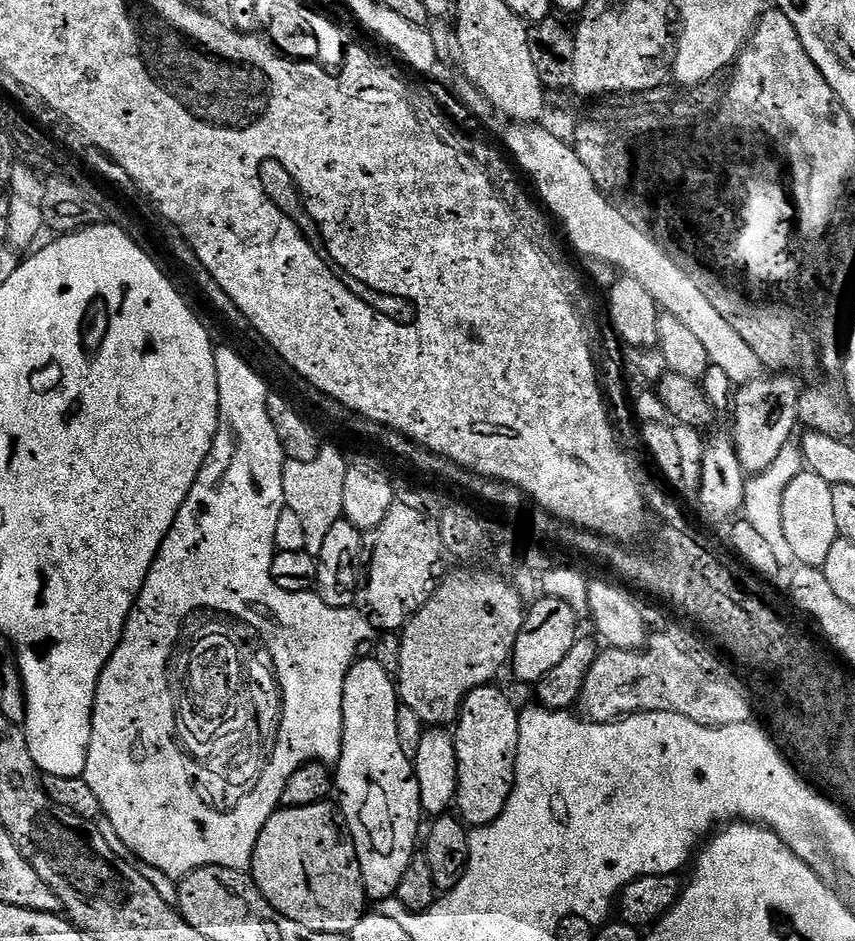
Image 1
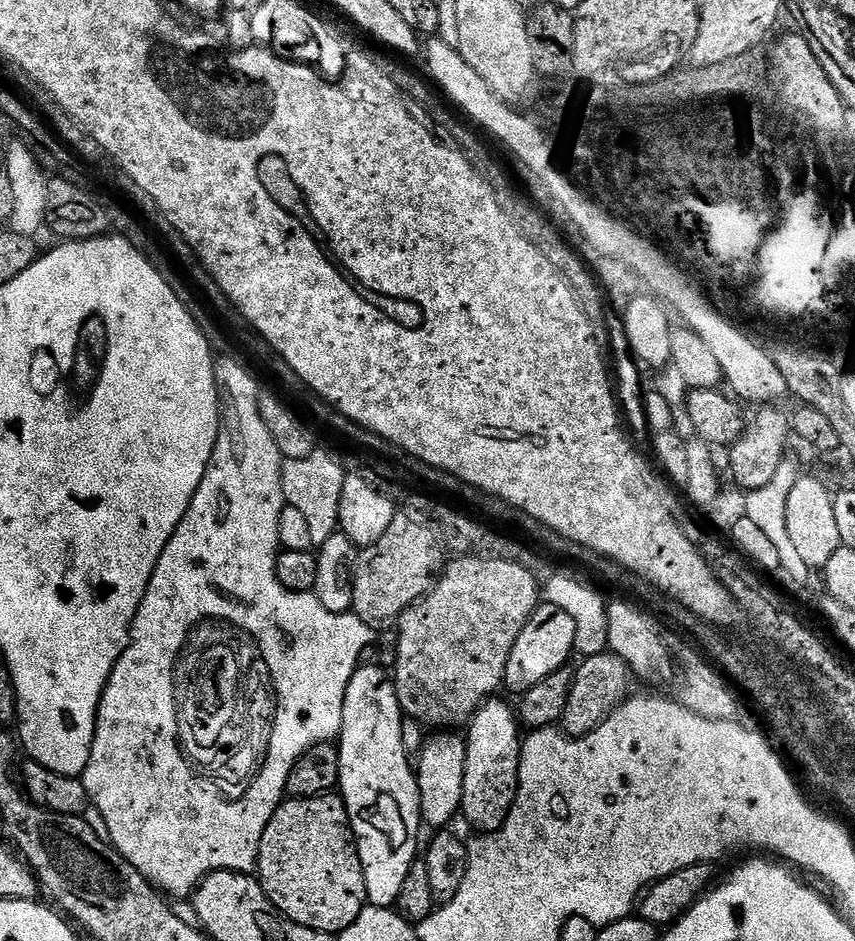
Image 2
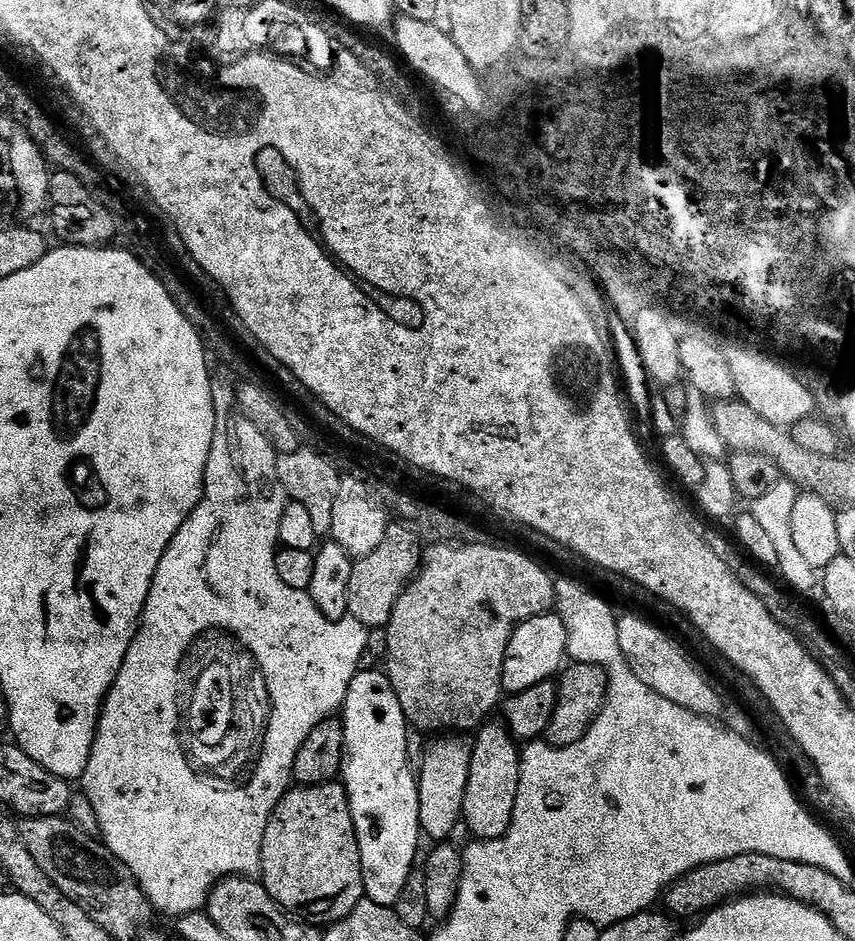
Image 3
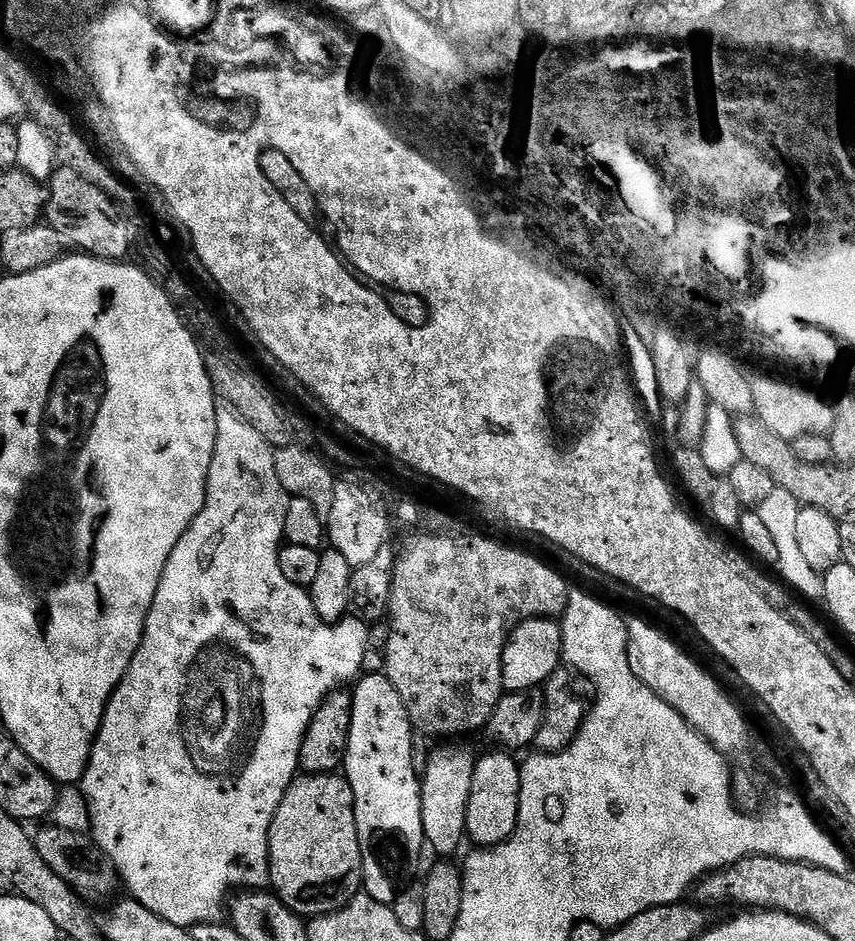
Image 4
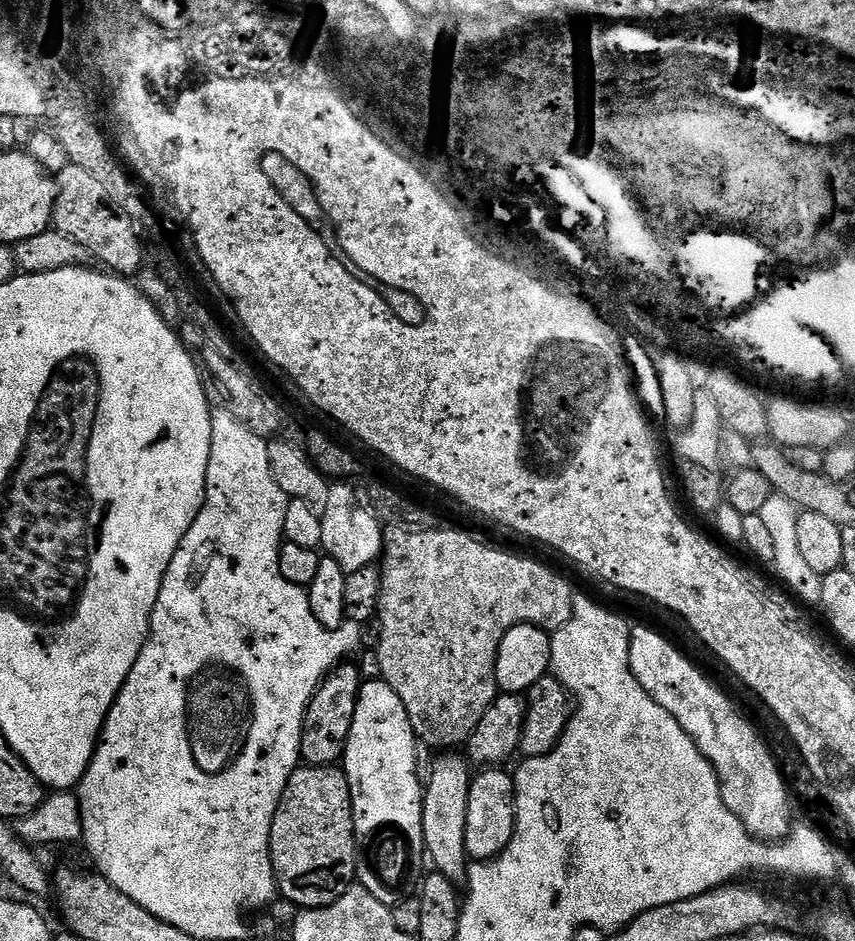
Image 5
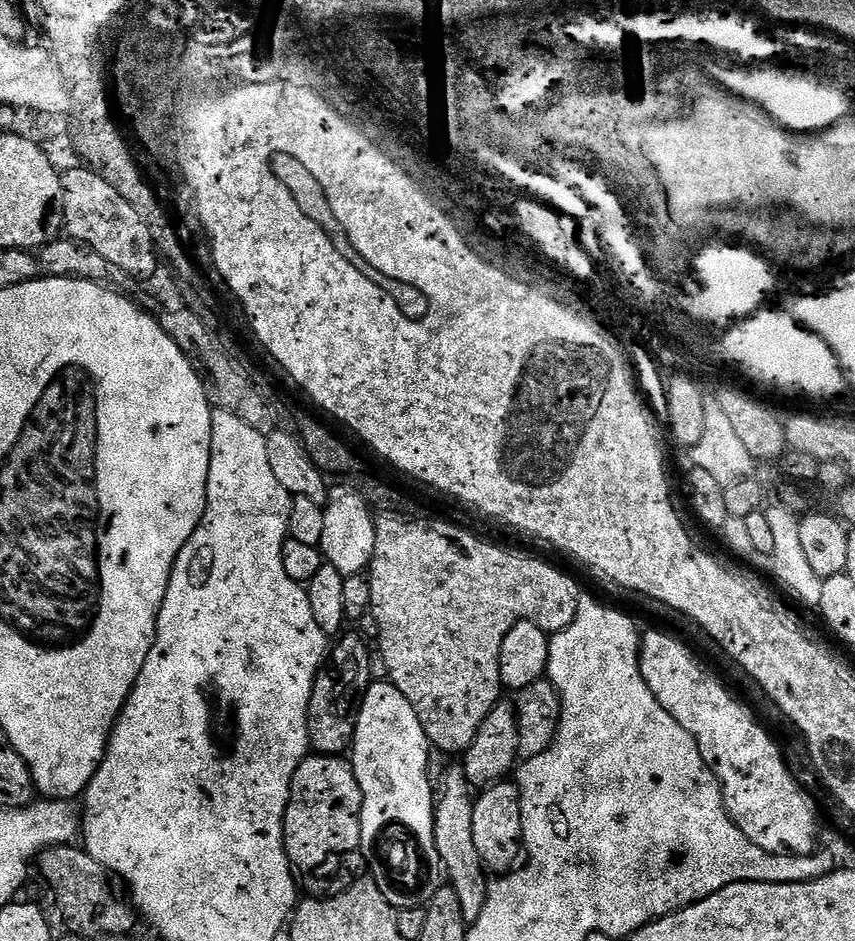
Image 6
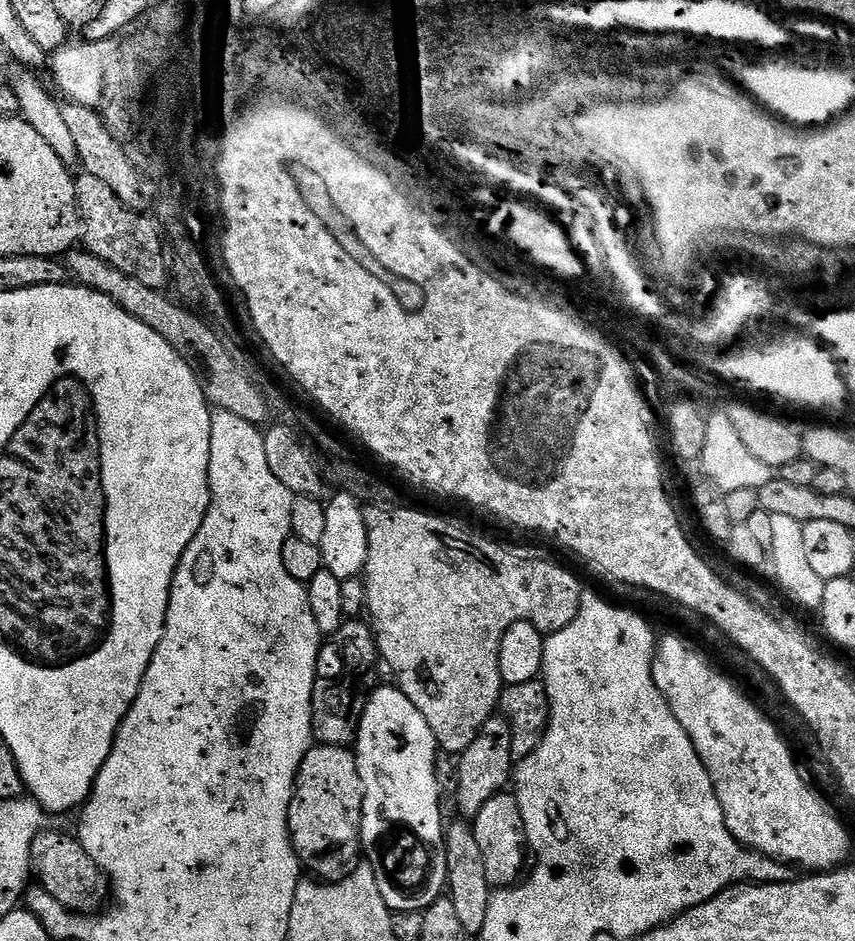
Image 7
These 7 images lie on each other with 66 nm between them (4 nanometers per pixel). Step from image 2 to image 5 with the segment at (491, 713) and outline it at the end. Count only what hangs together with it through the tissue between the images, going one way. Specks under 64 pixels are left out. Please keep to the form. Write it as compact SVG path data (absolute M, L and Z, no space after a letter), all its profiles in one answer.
M493 766L471 777L469 801L466 802L465 849L473 861L492 860L506 846L516 829L516 782L511 771Z

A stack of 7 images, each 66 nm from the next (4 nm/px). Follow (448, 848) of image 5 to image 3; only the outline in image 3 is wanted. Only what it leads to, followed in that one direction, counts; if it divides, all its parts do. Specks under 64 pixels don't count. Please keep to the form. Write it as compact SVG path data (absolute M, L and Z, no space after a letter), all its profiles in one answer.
M444 734L435 737L422 756L418 768L419 822L423 835L434 842L449 839L463 817L466 783L470 774L474 742L464 734Z

